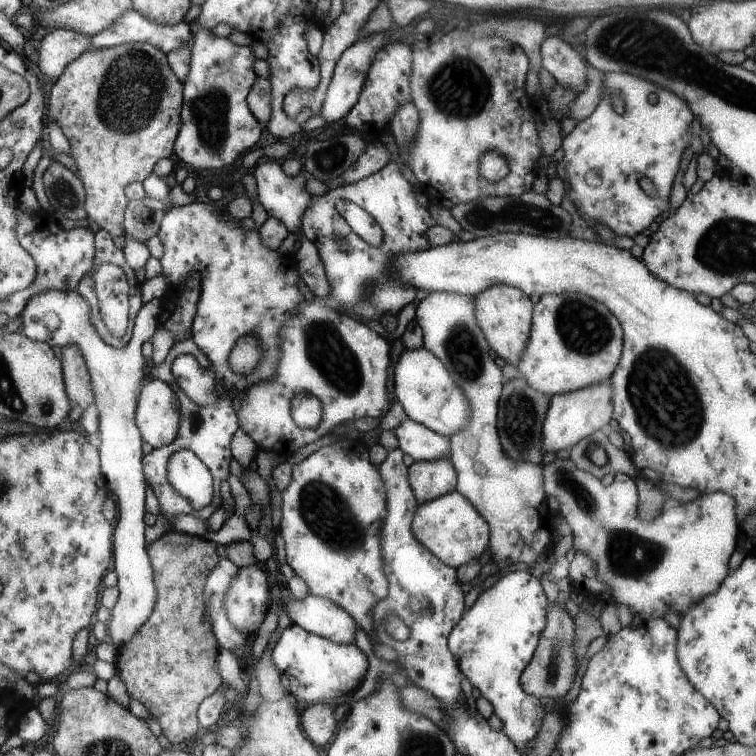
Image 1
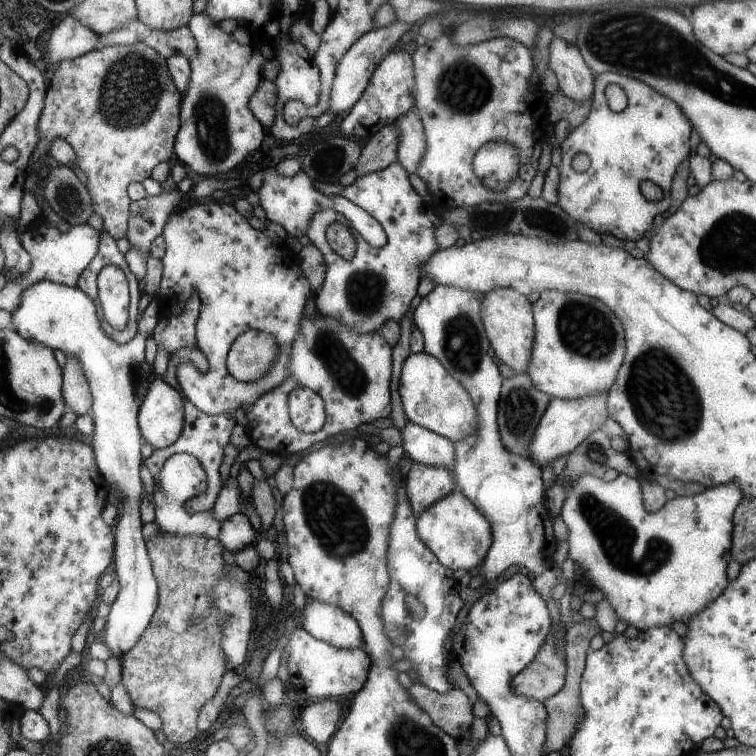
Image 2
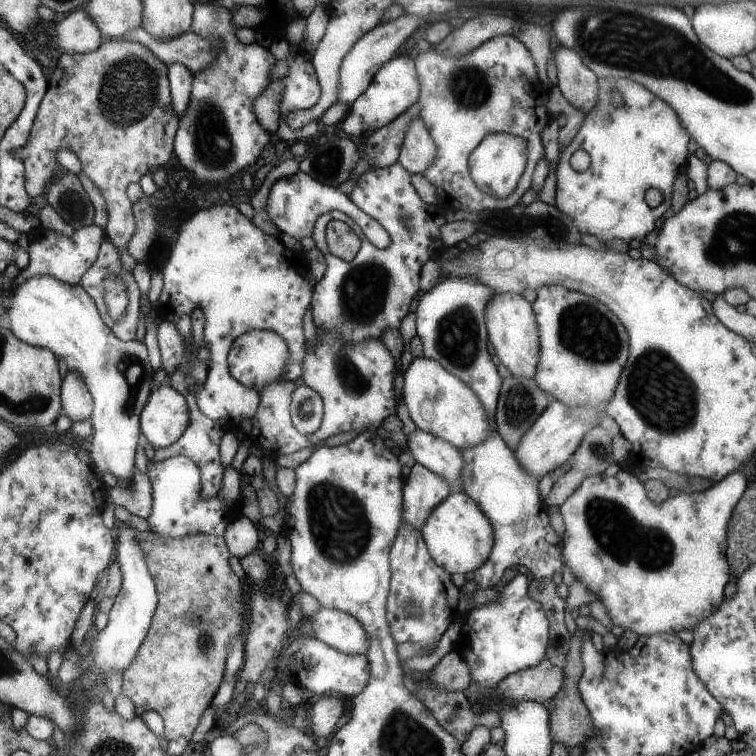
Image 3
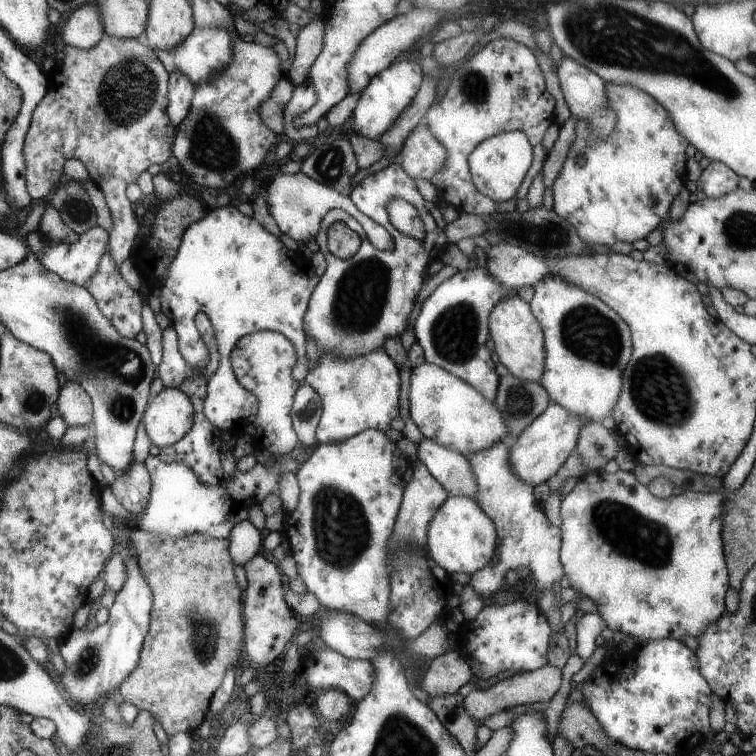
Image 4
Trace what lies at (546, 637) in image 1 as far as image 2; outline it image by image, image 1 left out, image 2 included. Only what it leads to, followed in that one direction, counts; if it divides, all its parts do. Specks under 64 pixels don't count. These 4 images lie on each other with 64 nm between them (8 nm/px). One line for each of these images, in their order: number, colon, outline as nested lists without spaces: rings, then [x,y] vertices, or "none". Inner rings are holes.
2: [[[549,630],[549,636],[545,638],[545,644],[541,646],[533,662],[525,666],[525,670],[521,670],[511,680],[513,692],[517,692],[517,696],[545,702],[565,686],[565,678],[567,678],[565,656],[563,654],[555,656],[553,648],[555,648],[553,630]]]

